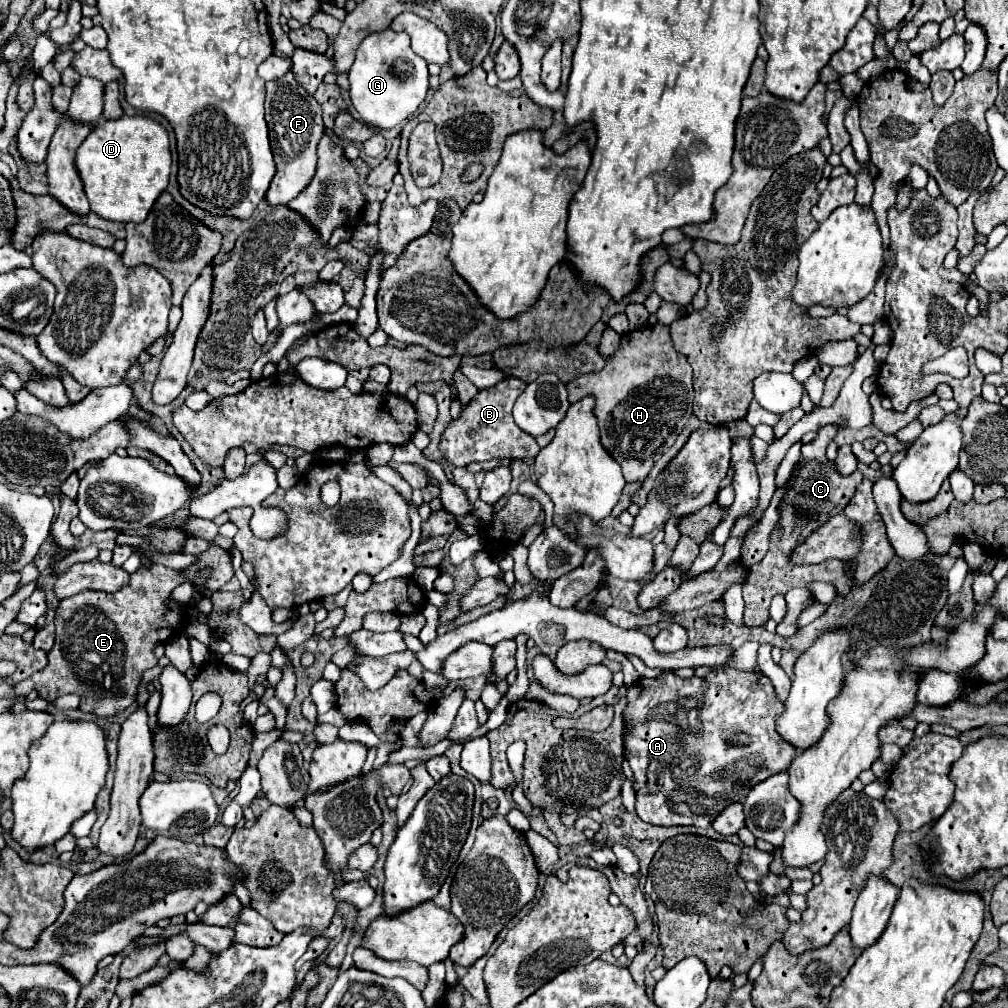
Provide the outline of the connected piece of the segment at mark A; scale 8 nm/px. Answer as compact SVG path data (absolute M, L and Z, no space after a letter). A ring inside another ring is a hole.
M733 668L729 670L721 670L721 672L713 672L707 678L679 678L673 672L663 672L657 678L639 678L633 686L627 688L627 708L625 708L625 758L637 778L637 814L643 822L655 824L655 826L699 826L699 828L707 828L711 826L711 822L717 818L717 814L727 808L733 802L745 800L749 788L753 788L755 784L759 784L761 780L767 780L769 776L777 774L777 772L785 772L789 768L789 764L793 762L793 758L799 754L799 750L793 744L787 744L787 740L783 740L777 732L777 718L783 712L783 704L775 698L775 690L773 684L769 682L769 678L761 672L737 672ZM729 740L737 740L737 746L731 746Z

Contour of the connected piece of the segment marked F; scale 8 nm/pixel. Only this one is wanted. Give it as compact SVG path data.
M287 76L267 82L267 102L265 102L265 120L269 126L269 138L273 156L277 160L277 174L269 186L267 200L273 204L287 204L299 192L307 188L317 172L317 144L325 136L323 112L319 102L303 88L295 86Z

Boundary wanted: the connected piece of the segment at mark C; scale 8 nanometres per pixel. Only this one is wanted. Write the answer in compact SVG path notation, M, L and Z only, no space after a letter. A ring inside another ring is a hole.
M801 458L799 474L791 476L785 484L785 496L779 504L779 522L771 532L769 550L765 558L749 568L749 574L743 582L743 600L745 600L745 626L761 626L769 618L769 604L773 596L787 594L791 588L807 588L811 582L829 582L837 588L837 596L847 596L853 588L853 570L841 560L825 560L821 564L793 564L793 550L803 544L817 528L821 528L833 514L843 512L843 508L853 498L857 486L863 482L863 474L855 470L849 476L843 476L837 466L829 460L807 460Z

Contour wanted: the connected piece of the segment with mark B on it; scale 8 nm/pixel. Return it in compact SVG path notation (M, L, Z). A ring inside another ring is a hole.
M509 378L491 388L479 390L469 404L461 406L459 418L451 420L441 436L439 450L443 454L443 460L455 468L463 468L471 462L487 462L493 458L535 458L539 454L539 444L533 436L529 436L515 424L511 414L511 408L519 394L525 390L525 386L527 384L523 380Z

